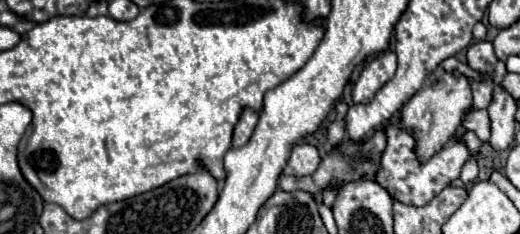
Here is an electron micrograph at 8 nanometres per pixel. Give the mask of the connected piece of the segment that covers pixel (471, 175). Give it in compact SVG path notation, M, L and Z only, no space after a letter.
M470 160L470 162L462 168L460 180L462 180L466 186L470 186L470 184L476 180L476 176L478 176L478 164L476 164L474 160Z

